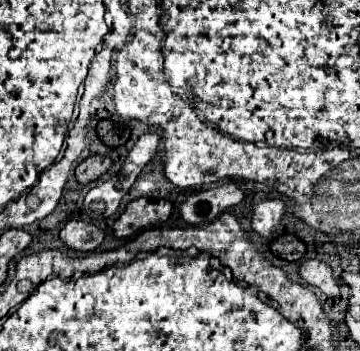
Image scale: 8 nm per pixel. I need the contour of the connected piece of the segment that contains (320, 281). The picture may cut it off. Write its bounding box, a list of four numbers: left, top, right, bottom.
[300,259,340,297]

